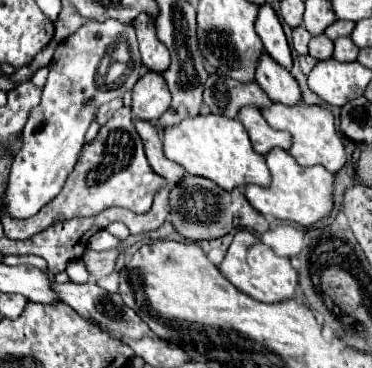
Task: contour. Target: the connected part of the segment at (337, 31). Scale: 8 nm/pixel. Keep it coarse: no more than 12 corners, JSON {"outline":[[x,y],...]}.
{"outline":[[334,21],[324,33],[328,39],[350,37],[354,21]]}

